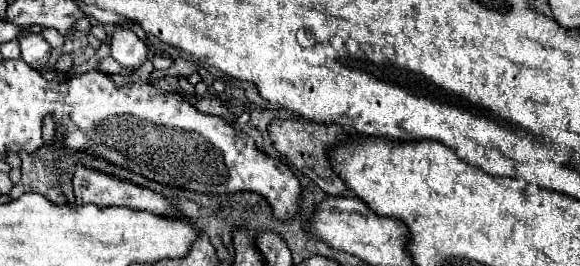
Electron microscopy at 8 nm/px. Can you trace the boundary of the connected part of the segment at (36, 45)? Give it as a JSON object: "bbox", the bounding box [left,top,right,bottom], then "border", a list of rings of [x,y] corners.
{"bbox":[16,30,52,68],"border":[[[22,30],[16,40],[18,40],[20,50],[22,50],[22,60],[26,60],[28,66],[32,66],[32,68],[46,66],[52,48],[44,40],[42,34],[34,34],[30,30]]]}

